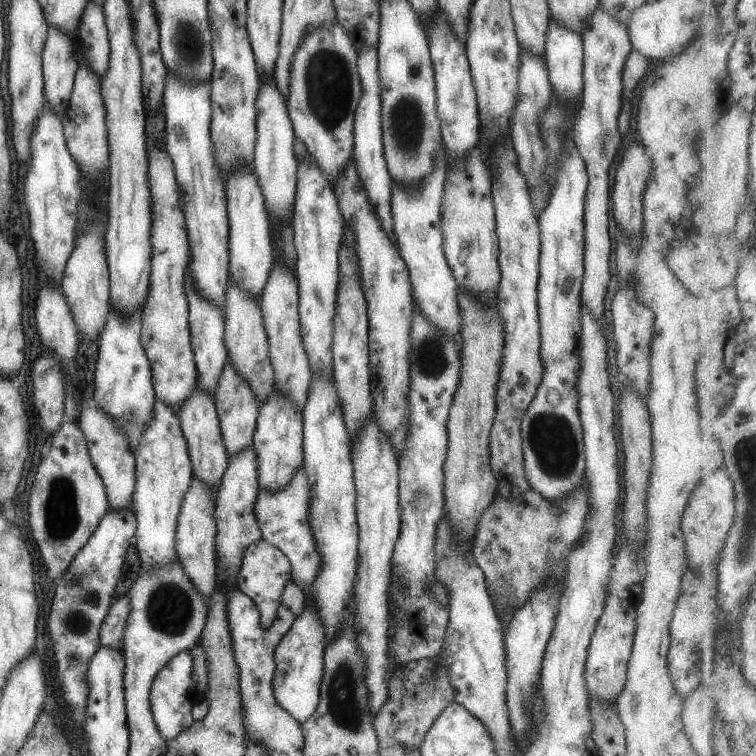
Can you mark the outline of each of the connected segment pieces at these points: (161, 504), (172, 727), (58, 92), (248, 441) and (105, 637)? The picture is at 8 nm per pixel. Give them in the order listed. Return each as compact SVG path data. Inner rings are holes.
M159 399L152 406L150 421L140 434L134 454L134 491L131 510L135 517L135 548L143 571L162 567L177 559L174 548L176 518L183 495L190 485L190 460L178 416Z
M187 651L174 654L153 677L149 689L150 711L157 732L167 742L185 730L192 722L190 710L194 704L205 698L205 694L195 688L192 679L192 660Z
M49 27L41 53L44 102L61 116L74 83L77 62L72 42L56 27Z
M228 358L219 373L216 389L212 395L219 419L221 440L225 447L226 457L230 459L239 451L249 449L252 446L252 434L256 425L258 406L247 383L237 373L232 372L232 364Z
M127 592L119 594L111 600L105 618L102 620L99 633L101 647L122 650L122 633L126 627L126 619L130 613L130 602Z

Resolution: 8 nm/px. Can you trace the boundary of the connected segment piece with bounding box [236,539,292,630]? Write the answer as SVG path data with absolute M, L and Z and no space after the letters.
M263 539L256 540L242 552L242 561L236 574L236 587L246 594L257 607L260 625L265 630L271 623L280 605L280 594L285 585L292 584L290 564L287 557Z

